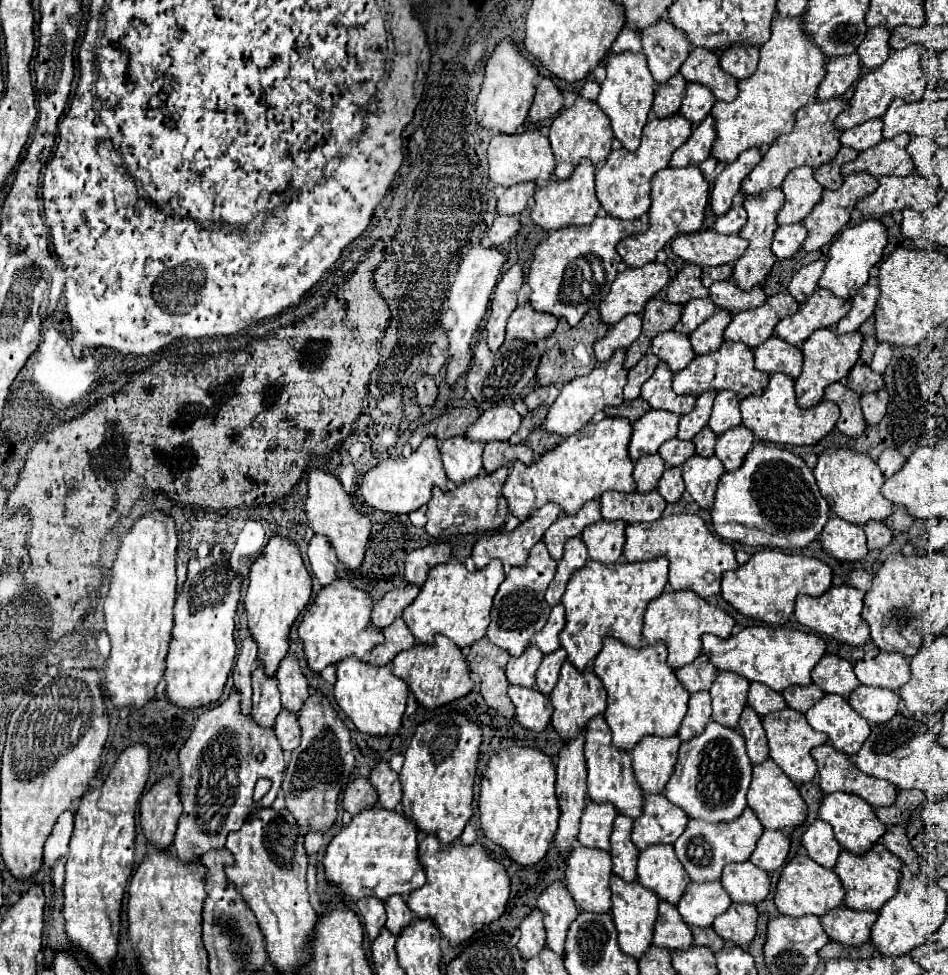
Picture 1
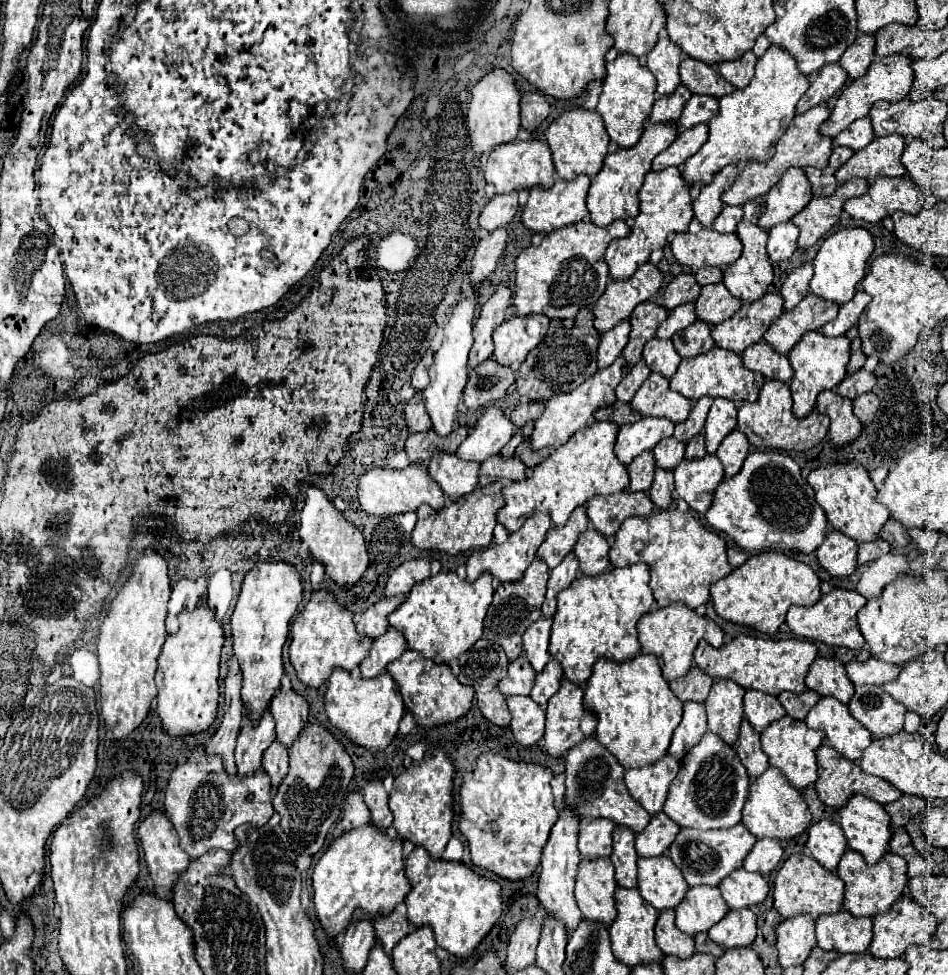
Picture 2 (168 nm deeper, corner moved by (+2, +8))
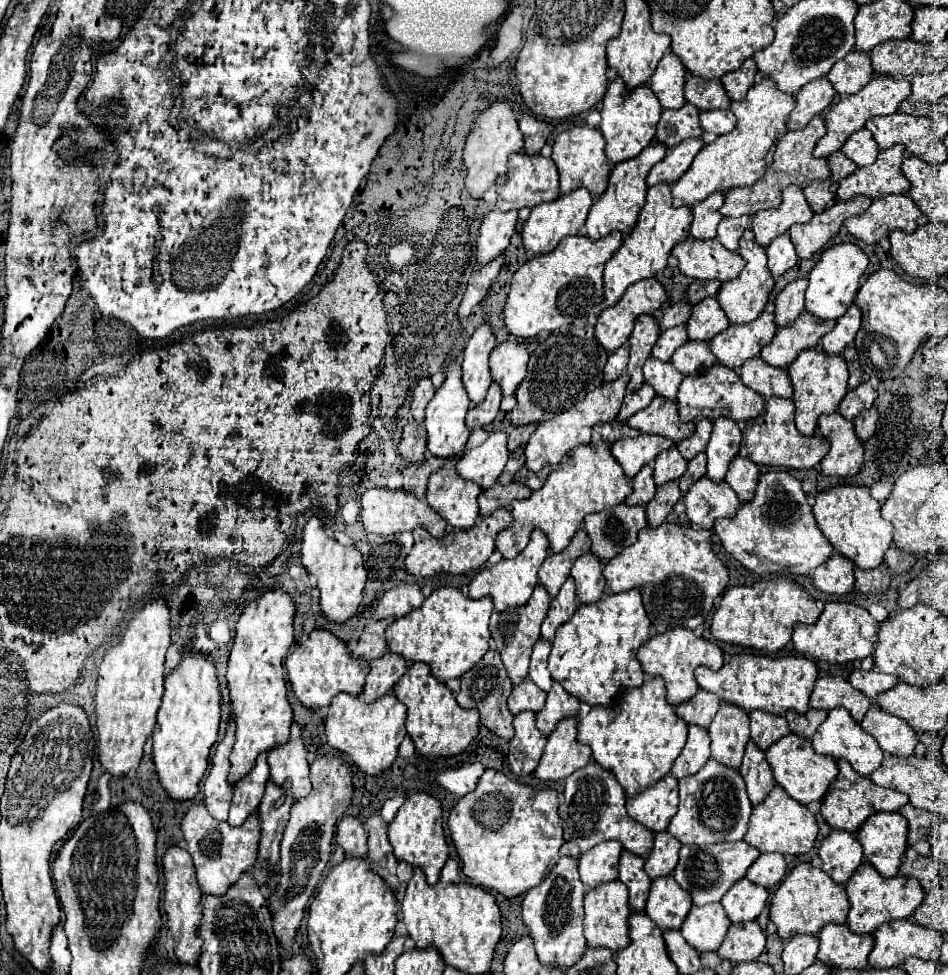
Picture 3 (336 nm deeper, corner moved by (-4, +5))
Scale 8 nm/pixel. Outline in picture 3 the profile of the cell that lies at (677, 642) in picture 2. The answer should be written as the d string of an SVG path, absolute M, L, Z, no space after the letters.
M674 628L660 636L650 638L636 652L636 658L648 676L660 676L666 682L666 700L672 706L688 702L698 692L696 680L692 678L692 672L698 666L708 666L710 670L718 670L722 666L722 650L710 640L698 638L692 630L686 630L686 628Z

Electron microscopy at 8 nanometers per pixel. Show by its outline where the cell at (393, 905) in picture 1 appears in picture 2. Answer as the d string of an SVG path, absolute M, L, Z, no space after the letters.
M392 911L388 917L386 915L376 917L374 929L376 929L376 937L382 941L386 953L390 955L394 945L410 933L410 923L408 923L406 917L398 917L396 911Z

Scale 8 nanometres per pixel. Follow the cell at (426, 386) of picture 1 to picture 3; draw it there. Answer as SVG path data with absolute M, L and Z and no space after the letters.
M408 422L408 426L404 426L404 434L398 446L398 454L404 458L406 464L422 464L426 462L424 454L426 454L426 432L424 426L412 424Z

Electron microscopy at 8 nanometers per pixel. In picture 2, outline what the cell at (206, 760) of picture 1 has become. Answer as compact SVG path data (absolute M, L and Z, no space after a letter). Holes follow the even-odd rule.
M198 745L192 749L186 763L178 763L172 769L164 805L166 815L178 831L180 847L194 859L216 847L232 851L236 845L234 829L242 823L264 825L274 813L270 791L270 777L264 769L256 769L250 777L242 777L238 773L228 775L222 757L208 755L206 745ZM248 795L256 795L254 801L246 801Z

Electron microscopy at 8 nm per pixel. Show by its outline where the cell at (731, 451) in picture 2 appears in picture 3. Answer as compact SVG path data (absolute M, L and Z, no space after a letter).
M738 456L730 464L728 474L726 474L726 482L736 492L736 496L740 498L740 502L750 502L754 498L758 478L760 478L760 468L756 468L756 464L748 462L742 456Z

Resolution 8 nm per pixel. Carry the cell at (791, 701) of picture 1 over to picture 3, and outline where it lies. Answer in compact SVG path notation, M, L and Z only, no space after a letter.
M812 708L804 716L796 716L796 712L788 712L788 728L792 734L810 740L816 734L816 728L826 720L826 712L812 712Z

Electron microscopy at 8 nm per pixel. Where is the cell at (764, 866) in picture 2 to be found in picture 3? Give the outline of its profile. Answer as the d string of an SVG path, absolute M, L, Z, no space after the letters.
M762 854L750 868L746 878L752 884L774 888L786 876L786 860L782 854Z

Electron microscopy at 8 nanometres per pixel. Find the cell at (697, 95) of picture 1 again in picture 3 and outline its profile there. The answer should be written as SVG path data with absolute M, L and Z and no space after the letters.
M708 110L708 112L700 112L700 124L708 134L720 136L734 130L736 118L730 110Z

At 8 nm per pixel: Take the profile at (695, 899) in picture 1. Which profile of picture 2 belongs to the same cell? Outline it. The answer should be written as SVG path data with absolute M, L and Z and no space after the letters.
M698 885L686 891L686 897L676 907L676 927L688 935L708 931L728 913L728 905L720 887Z

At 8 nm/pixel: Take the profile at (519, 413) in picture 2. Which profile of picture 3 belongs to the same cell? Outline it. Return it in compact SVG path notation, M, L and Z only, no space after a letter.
M528 424L528 426L520 426L520 428L514 428L512 432L508 432L508 450L514 452L516 448L524 446L530 440L534 430L536 430L536 424L532 424L532 426Z

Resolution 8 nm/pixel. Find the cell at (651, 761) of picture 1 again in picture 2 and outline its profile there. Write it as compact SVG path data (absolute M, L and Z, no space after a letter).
M666 753L654 765L644 765L638 769L628 769L624 775L628 791L638 799L638 803L650 813L662 811L666 801L666 789L670 781L678 775L680 761Z

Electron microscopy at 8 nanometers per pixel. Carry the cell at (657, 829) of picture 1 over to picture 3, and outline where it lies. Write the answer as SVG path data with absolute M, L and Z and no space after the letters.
M666 832L656 834L654 838L654 848L652 856L648 856L644 870L646 874L654 880L660 876L670 876L678 864L678 852L680 852L680 842L674 836L668 836Z

